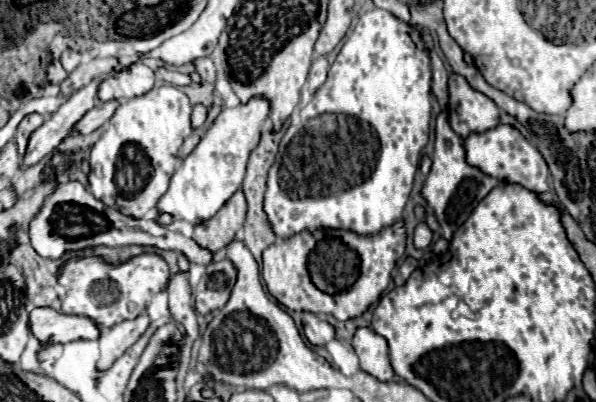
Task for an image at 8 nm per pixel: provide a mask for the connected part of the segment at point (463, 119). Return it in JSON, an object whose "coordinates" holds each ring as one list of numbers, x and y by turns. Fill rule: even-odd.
{"coordinates":[[450,73,448,77,448,97,450,125,462,139,470,133,494,129,500,123,500,109,496,109,496,103,472,89,458,73]]}

